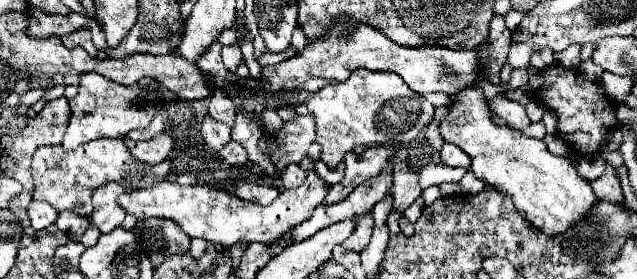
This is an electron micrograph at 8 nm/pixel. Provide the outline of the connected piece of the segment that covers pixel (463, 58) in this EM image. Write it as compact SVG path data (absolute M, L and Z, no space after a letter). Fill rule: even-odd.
M349 23L333 25L331 35L317 39L309 43L303 49L303 55L291 57L279 65L263 67L261 79L241 79L235 73L227 71L221 61L221 43L215 41L199 59L197 65L203 69L203 73L209 73L213 79L213 87L223 87L231 101L241 107L245 101L261 99L265 101L265 107L277 109L279 105L301 105L311 93L317 93L329 83L341 83L347 81L349 75L363 67L369 71L391 71L403 77L403 81L417 93L431 93L431 91L443 91L447 95L457 93L459 89L479 81L479 53L487 49L487 43L477 45L471 51L453 51L445 47L403 47L397 43L391 43L383 33L379 33L373 27L367 27L359 23L359 27L349 27ZM445 69L451 69L453 73L447 73Z

